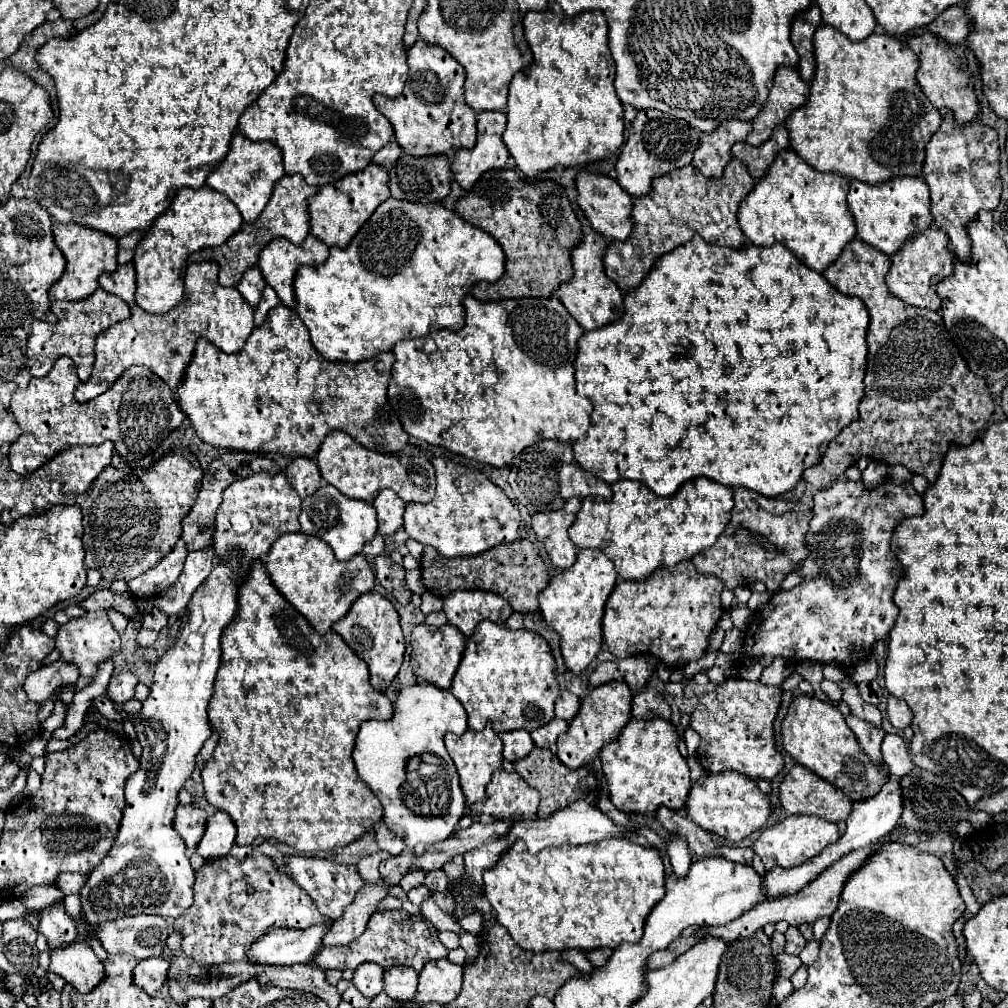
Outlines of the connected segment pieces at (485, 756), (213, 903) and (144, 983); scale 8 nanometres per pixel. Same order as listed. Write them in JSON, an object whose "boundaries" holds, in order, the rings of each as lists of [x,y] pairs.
{"boundaries":[[[[486,723],[484,731],[476,733],[476,731],[466,731],[462,737],[456,737],[452,733],[446,735],[446,749],[458,769],[458,775],[460,775],[460,785],[462,785],[462,791],[466,795],[466,803],[468,805],[474,805],[476,801],[482,801],[486,799],[486,785],[492,777],[492,773],[496,769],[502,767],[502,741],[498,737],[498,733],[494,733],[492,725]]],[[[256,851],[238,861],[232,855],[206,861],[196,871],[194,903],[174,919],[174,931],[182,933],[182,951],[202,965],[220,965],[246,957],[246,945],[270,931],[270,927],[306,929],[324,921],[314,901],[304,889],[298,889],[286,873],[278,871],[274,861]]],[[[164,957],[138,961],[138,965],[134,967],[134,973],[132,973],[134,985],[140,987],[142,991],[146,991],[150,997],[156,995],[156,991],[160,991],[162,985],[168,981],[168,977],[166,977],[168,967],[170,967],[170,963]]]]}

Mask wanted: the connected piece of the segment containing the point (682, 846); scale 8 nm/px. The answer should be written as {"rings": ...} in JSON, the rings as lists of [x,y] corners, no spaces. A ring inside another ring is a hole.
{"rings":[[[670,837],[670,841],[666,843],[670,859],[672,859],[672,869],[678,877],[684,877],[692,865],[692,857],[688,853],[688,845],[684,839],[680,837]]]}

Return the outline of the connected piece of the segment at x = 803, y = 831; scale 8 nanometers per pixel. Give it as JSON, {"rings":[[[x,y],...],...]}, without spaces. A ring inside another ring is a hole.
{"rings":[[[792,815],[786,817],[784,821],[776,823],[774,827],[768,827],[760,833],[760,837],[754,841],[752,851],[762,859],[766,871],[772,869],[772,865],[790,869],[790,867],[798,867],[810,859],[814,859],[818,853],[822,853],[822,849],[834,841],[838,841],[840,831],[836,827],[836,823],[830,823],[826,819],[818,819],[812,815]]]}

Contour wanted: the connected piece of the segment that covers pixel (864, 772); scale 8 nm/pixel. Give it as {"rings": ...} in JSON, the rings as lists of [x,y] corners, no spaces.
{"rings":[[[800,695],[792,701],[788,715],[782,723],[782,737],[786,753],[802,767],[816,773],[820,779],[842,789],[852,801],[862,801],[874,797],[884,781],[888,781],[890,771],[882,765],[874,765],[858,745],[854,733],[848,729],[842,713],[832,703],[820,701],[816,697]]]}

